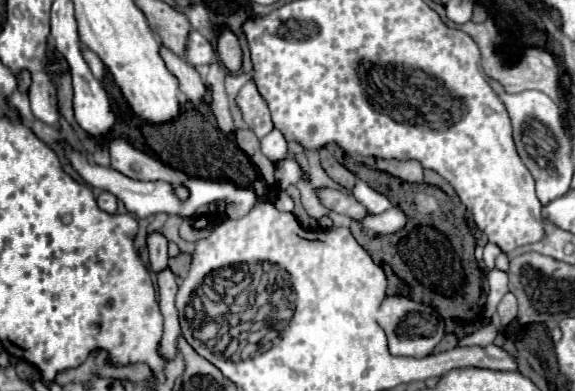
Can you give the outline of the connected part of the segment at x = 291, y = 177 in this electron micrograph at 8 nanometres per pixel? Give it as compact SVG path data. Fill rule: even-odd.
M285 158L285 160L277 162L275 180L281 186L281 190L285 190L289 184L297 184L301 178L303 178L303 172L293 158Z

